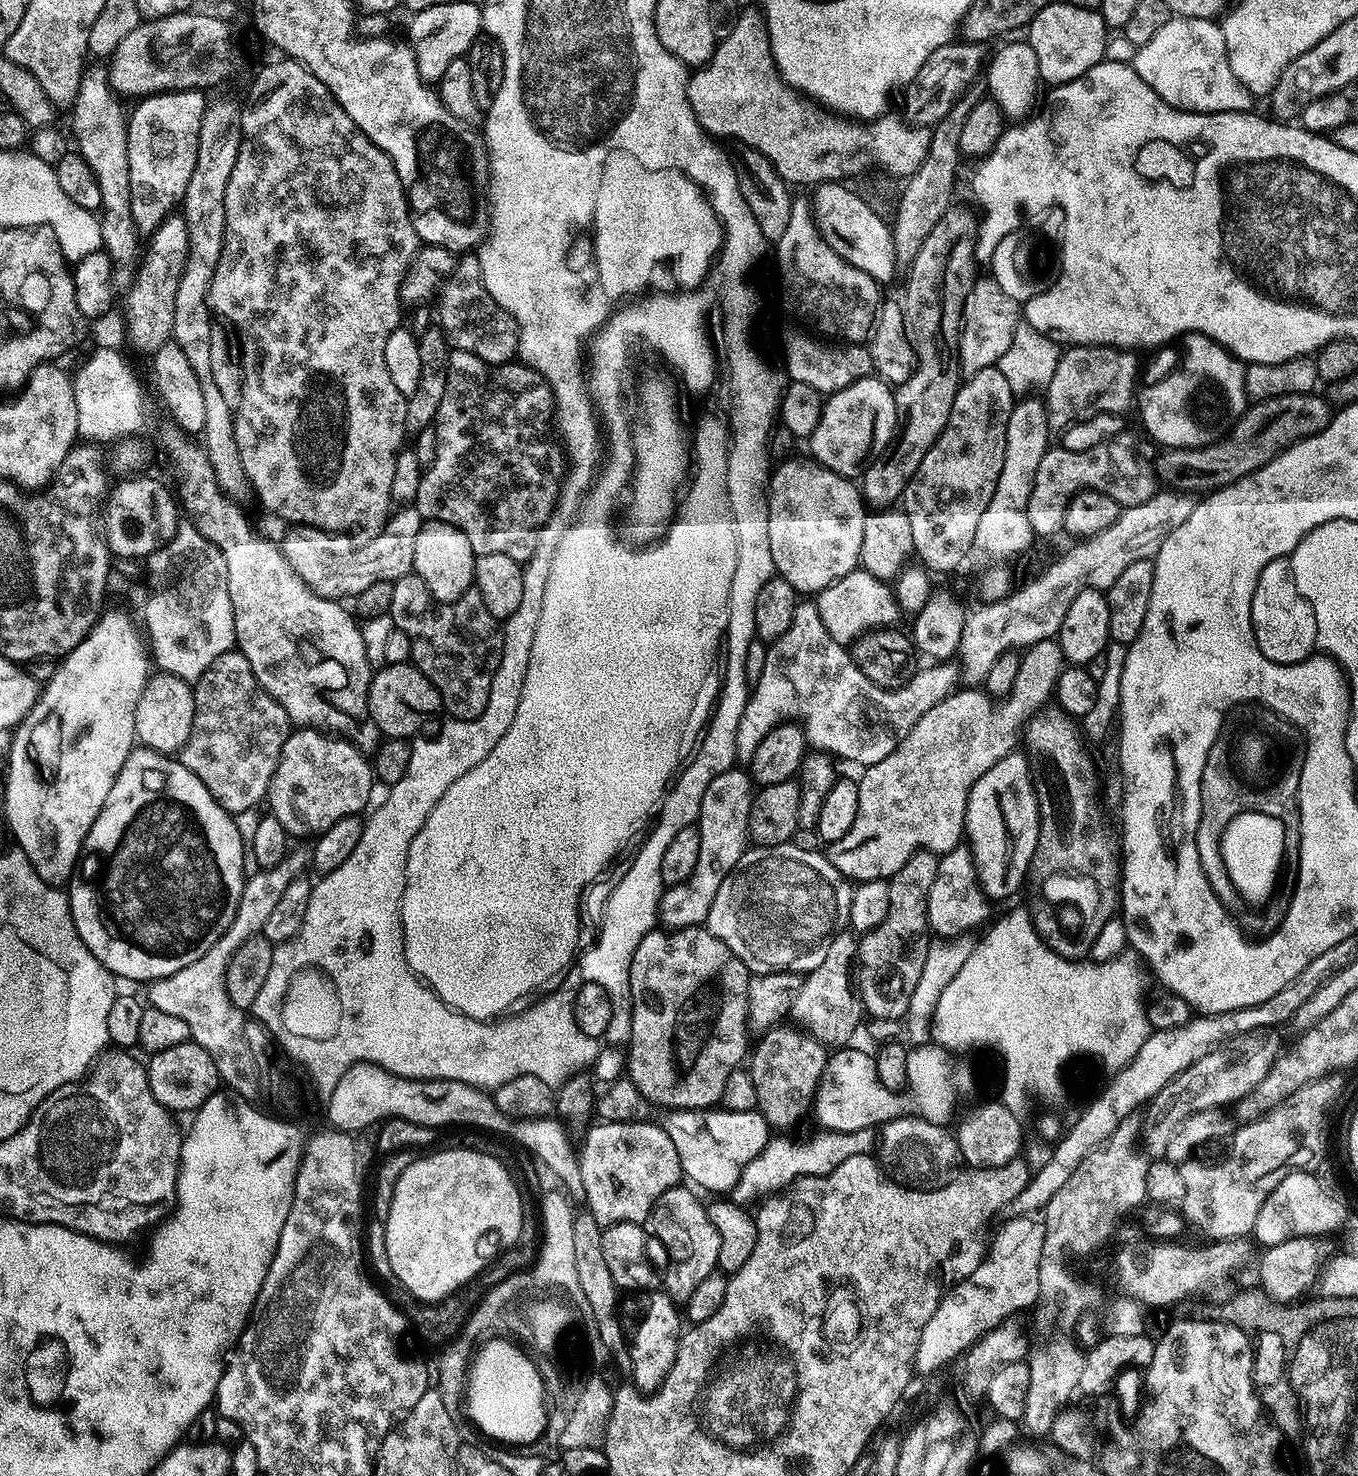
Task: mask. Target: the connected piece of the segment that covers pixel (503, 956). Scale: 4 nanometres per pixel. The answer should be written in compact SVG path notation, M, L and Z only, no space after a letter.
M704 416L696 420L694 426L700 431L696 444L696 484L692 494L679 501L675 517L663 533L668 539L668 544L661 541L664 548L659 548L655 543L648 556L620 556L620 552L612 552L612 556L608 556L608 568L604 568L604 533L608 531L607 527L595 527L588 520L574 519L567 525L564 540L560 540L560 552L556 552L556 560L552 560L552 576L547 579L547 595L542 596L538 630L534 630L530 666L526 666L526 678L522 682L522 696L514 714L514 722L510 722L510 730L498 738L498 746L494 746L494 750L490 750L490 754L486 754L478 766L466 770L466 774L455 780L446 794L438 798L426 822L422 822L422 830L414 834L414 842L410 842L408 847L406 882L400 903L406 962L439 1000L464 1016L487 1022L503 1017L511 1004L518 1003L523 996L530 995L547 980L554 979L556 975L559 977L577 959L580 899L584 891L603 874L604 867L619 854L620 847L635 832L645 831L650 817L664 799L670 781L677 775L681 765L693 755L710 719L718 692L715 687L708 688L708 679L715 668L717 671L718 653L728 630L730 582L734 578L734 566L738 566L738 534L734 530L734 518L727 495L720 493L719 496L716 493L716 484L718 488L726 478L728 469L724 456L724 431L728 425L721 417L719 420L716 416Z

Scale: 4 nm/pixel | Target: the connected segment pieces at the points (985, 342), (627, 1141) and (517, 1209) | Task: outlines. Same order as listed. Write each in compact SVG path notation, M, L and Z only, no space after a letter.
M994 278L974 280L973 288L965 297L963 324L960 327L959 365L961 373L965 377L978 374L978 370L997 367L1002 354L1006 354L1006 350L1010 350L1010 342L1014 342L1014 330L1022 322L1022 308L1019 303L1016 305L1016 300L1017 297Z
M631 1120L621 1124L593 1123L584 1140L584 1149L579 1149L582 1186L586 1190L583 1203L602 1226L622 1222L643 1225L658 1198L681 1183L682 1173L674 1142L670 1142L659 1123L648 1123Z
M444 1148L441 1152L436 1151L417 1155L414 1163L402 1170L390 1202L390 1218L382 1222L384 1256L388 1259L388 1268L396 1275L397 1282L408 1291L405 1293L417 1302L435 1302L452 1296L469 1284L500 1253L514 1247L518 1234L522 1234L522 1188L516 1185L515 1178L498 1157L479 1152L476 1148Z

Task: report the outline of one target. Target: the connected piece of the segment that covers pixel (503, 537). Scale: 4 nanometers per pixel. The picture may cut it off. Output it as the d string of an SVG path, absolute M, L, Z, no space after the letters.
M449 351L448 354L448 373L446 374L446 384L445 390L443 391L442 395L442 402L441 405L438 406L436 418L434 421L434 429L436 432L436 453L434 454L434 460L431 465L425 467L423 469L422 475L420 477L420 485L418 486L416 498L414 501L414 506L418 510L418 514L425 520L425 521L436 521L438 523L448 523L450 526L456 527L458 530L462 531L463 534L470 540L470 546L473 547L473 550L476 554L510 554L510 558L514 558L518 561L523 561L525 557L532 552L535 542L536 542L536 534L541 527L543 527L547 521L549 516L552 515L554 509L557 507L558 499L561 497L562 494L562 475L565 473L566 470L566 460L565 457L562 455L561 449L559 447L556 448L554 445L551 444L550 441L547 440L548 436L548 424L550 428L550 419L553 417L554 414L554 405L552 403L552 388L549 387L548 383L540 377L538 373L533 370L533 368L528 368L524 364L519 362L509 362L507 364L498 364L492 365L487 364L482 360L482 358L476 357L472 353L468 352L459 352L459 351Z

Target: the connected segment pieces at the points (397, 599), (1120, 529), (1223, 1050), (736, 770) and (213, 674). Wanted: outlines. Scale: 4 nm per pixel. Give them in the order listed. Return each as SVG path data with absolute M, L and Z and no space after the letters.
M403 576L393 583L394 598L387 611L395 619L395 628L410 638L411 663L436 687L444 703L443 711L457 720L473 720L486 710L490 682L502 658L502 628L486 610L482 594L475 590L462 593L451 604L434 607L434 601L422 578Z
M1157 490L1146 502L1123 509L1120 517L1110 526L1106 526L1106 530L1102 530L1102 534L1077 539L1073 543L1076 545L1066 549L1064 556L1058 557L1045 572L1038 573L1033 580L1026 581L1021 588L1013 587L1001 600L984 602L981 603L981 608L971 609L962 626L958 651L958 672L963 683L968 686L983 685L991 666L1004 652L1023 650L1029 648L1031 644L1053 639L1060 631L1062 618L1066 618L1066 610L1070 610L1070 602L1074 602L1074 598L1078 598L1078 594L1082 594L1082 590L1087 588L1106 590L1110 586L1114 586L1114 581L1134 562L1155 558L1162 542L1166 542L1169 534L1173 530L1178 530L1178 526L1182 526L1182 522L1186 522L1186 518L1190 518L1190 514L1194 514L1194 506L1198 502L1197 497L1191 491L1175 491Z
M1257 1028L1255 1032L1238 1034L1206 1054L1206 1058L1198 1058L1194 1066L1182 1070L1182 1074L1162 1086L1159 1094L1148 1101L1142 1116L1142 1152L1149 1161L1164 1159L1170 1137L1186 1117L1210 1108L1223 1109L1223 1104L1235 1105L1237 1100L1250 1094L1250 1090L1254 1090L1258 1082L1262 1082L1262 1078L1266 1078L1270 1066L1282 1051L1280 1036L1276 1032L1279 1031Z
M734 766L729 772L718 774L714 782L702 797L702 810L698 827L700 845L698 846L698 866L694 866L694 874L686 878L684 884L670 884L660 895L658 920L665 929L698 928L707 921L710 906L714 906L714 897L718 895L718 886L734 870L734 866L742 858L749 847L748 823L750 822L750 806L754 795L754 781L743 767Z
M239 650L213 660L194 684L194 720L178 759L227 812L245 812L267 797L282 746L290 735L286 710L254 678L250 662Z

